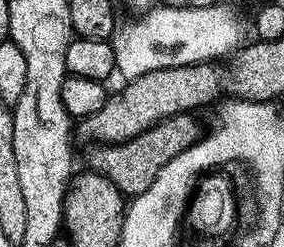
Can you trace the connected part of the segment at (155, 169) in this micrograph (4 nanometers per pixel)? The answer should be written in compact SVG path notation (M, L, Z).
M189 113L174 115L122 143L98 144L89 149L93 150L89 153L88 168L109 178L124 196L137 196L151 187L163 165L200 139L201 132L193 117Z

